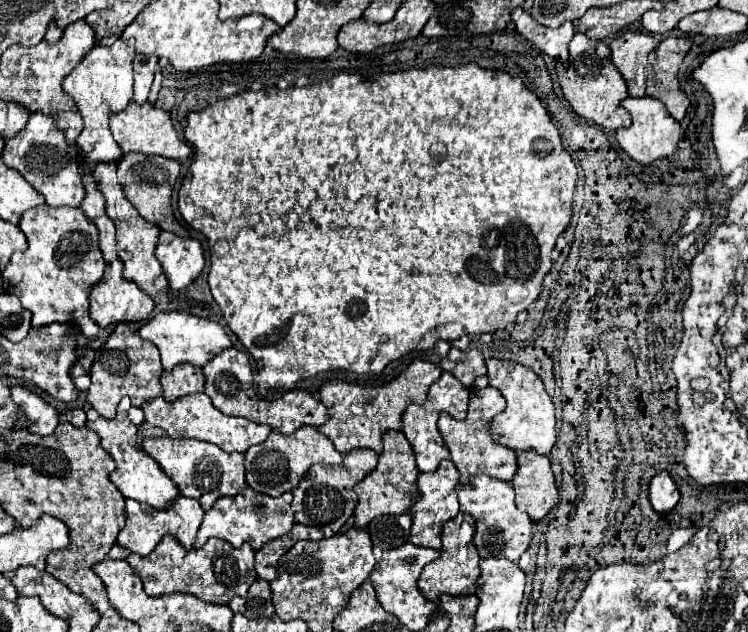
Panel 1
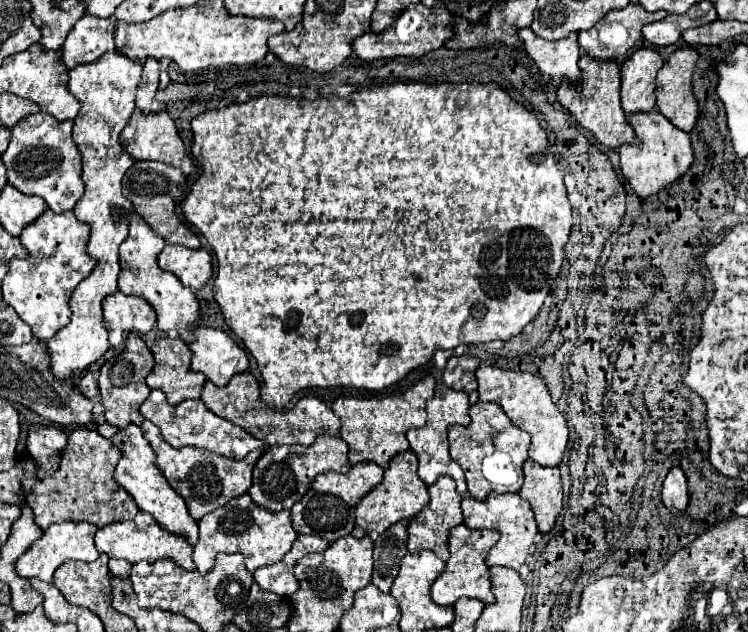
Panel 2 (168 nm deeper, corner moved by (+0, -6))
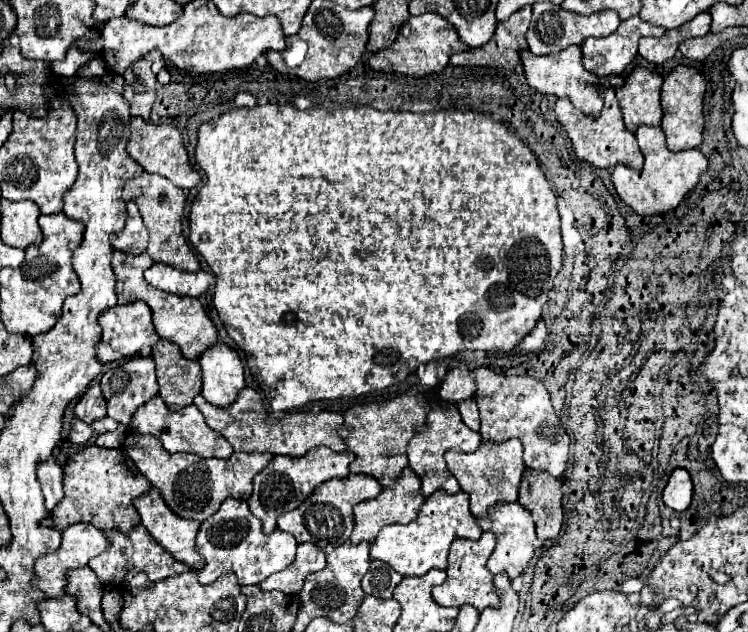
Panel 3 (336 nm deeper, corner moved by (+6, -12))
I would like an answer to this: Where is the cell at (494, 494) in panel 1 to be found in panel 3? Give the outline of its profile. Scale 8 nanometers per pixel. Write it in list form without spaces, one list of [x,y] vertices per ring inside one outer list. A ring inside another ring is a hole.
[[[496,502],[488,510],[488,516],[476,518],[476,522],[480,524],[482,530],[490,530],[496,534],[496,548],[494,548],[492,556],[488,558],[488,570],[492,574],[506,572],[510,578],[516,578],[526,568],[530,558],[534,556],[536,532],[534,532],[532,516],[518,502]]]

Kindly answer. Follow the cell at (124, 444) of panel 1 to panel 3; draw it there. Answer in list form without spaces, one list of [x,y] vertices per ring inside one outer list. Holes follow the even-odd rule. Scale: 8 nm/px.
[[[150,488],[146,494],[134,500],[134,506],[142,518],[146,530],[180,562],[202,568],[202,558],[194,550],[194,540],[198,534],[200,522],[184,520],[170,512],[168,504],[164,504],[160,492]]]

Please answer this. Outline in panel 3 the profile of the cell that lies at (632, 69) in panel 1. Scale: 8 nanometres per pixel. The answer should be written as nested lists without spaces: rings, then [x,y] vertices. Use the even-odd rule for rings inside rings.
[[[634,66],[632,72],[626,76],[624,84],[616,88],[624,124],[630,132],[634,132],[640,124],[660,126],[662,120],[660,86],[662,86],[660,74],[644,66]]]

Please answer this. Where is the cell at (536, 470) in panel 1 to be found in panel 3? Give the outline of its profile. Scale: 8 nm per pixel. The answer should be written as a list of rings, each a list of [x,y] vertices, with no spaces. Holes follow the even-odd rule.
[[[526,470],[520,482],[518,502],[532,514],[540,540],[556,538],[562,528],[562,482],[548,472]]]

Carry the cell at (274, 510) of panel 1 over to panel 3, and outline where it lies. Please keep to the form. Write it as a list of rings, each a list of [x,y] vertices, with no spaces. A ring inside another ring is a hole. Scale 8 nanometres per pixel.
[[[226,498],[220,510],[200,524],[196,552],[204,558],[204,568],[198,570],[198,580],[200,584],[212,584],[224,572],[234,572],[242,586],[260,584],[270,574],[280,572],[288,564],[292,564],[296,556],[296,546],[296,538],[278,528],[272,534],[264,534],[260,528],[260,520],[250,512],[248,502]]]

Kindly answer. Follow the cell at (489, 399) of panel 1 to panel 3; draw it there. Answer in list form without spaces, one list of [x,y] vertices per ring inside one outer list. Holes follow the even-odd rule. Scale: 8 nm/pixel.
[[[506,440],[504,444],[488,444],[482,442],[476,452],[460,452],[460,450],[448,450],[444,454],[448,470],[454,474],[454,478],[460,482],[460,488],[470,496],[470,510],[474,516],[484,518],[488,508],[498,502],[516,502],[518,500],[518,484],[520,476],[524,472],[522,462],[522,444],[520,440]],[[496,478],[498,482],[492,482]]]

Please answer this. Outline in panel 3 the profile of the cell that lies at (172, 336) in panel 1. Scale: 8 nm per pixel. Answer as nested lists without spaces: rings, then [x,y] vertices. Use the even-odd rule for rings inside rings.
[[[216,342],[198,358],[202,366],[202,396],[220,408],[230,406],[246,386],[240,356],[230,346]]]

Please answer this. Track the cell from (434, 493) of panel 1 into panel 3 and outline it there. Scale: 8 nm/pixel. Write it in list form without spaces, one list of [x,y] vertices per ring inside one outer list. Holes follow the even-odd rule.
[[[436,490],[430,498],[426,498],[414,522],[382,528],[382,532],[376,538],[376,544],[372,544],[370,554],[372,558],[388,562],[402,576],[422,576],[432,568],[442,568],[442,570],[446,568],[448,548],[454,542],[454,538],[460,536],[460,538],[478,540],[480,534],[482,530],[468,508],[468,494],[458,492],[450,496],[444,490]]]

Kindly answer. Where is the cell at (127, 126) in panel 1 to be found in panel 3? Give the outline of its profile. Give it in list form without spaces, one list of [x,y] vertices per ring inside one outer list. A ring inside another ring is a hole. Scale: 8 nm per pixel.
[[[132,118],[130,120],[132,132],[130,132],[130,140],[126,144],[126,152],[150,174],[160,174],[164,178],[168,178],[172,184],[180,186],[180,188],[194,188],[200,182],[200,174],[190,168],[188,162],[188,152],[182,146],[182,134],[178,132],[178,128],[174,128],[172,124],[152,124],[152,122],[144,122],[140,118]]]

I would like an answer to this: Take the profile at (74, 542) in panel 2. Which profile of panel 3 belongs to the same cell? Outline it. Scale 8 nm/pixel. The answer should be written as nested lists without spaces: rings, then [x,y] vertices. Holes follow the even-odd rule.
[[[88,522],[72,524],[70,528],[66,528],[66,530],[62,532],[62,544],[60,544],[60,548],[56,548],[56,552],[44,554],[44,556],[40,556],[40,560],[36,560],[32,584],[36,584],[36,588],[40,588],[42,592],[46,592],[48,598],[64,596],[66,570],[68,570],[68,568],[82,568],[82,566],[86,566],[90,558],[98,556],[98,554],[104,552],[106,548],[108,548],[108,540],[106,540],[106,536],[104,536],[102,530],[98,530],[96,526],[92,526],[92,524],[88,524]]]

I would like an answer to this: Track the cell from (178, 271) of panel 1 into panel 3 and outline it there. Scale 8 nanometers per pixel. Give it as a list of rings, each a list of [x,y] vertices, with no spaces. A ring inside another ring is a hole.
[[[156,262],[152,268],[144,272],[144,278],[164,290],[178,296],[200,296],[208,290],[208,286],[214,282],[214,276],[210,272],[184,272],[178,268],[172,268],[164,262]]]

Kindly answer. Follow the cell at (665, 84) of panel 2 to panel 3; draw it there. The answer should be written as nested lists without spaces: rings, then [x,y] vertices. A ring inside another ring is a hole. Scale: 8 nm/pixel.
[[[676,66],[662,84],[660,104],[662,104],[662,130],[668,140],[668,148],[678,152],[686,148],[698,148],[702,142],[702,128],[704,128],[704,116],[702,116],[702,100],[704,100],[706,82],[704,76],[692,68],[692,66]]]

